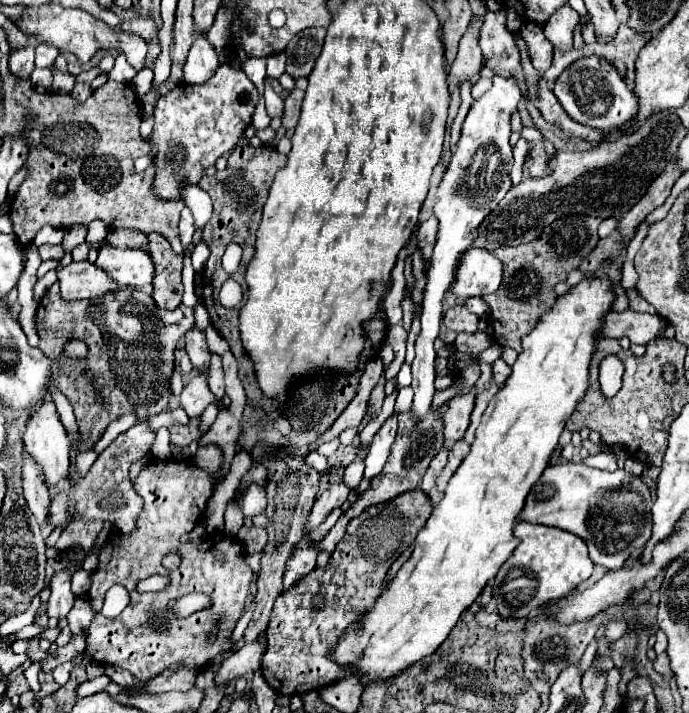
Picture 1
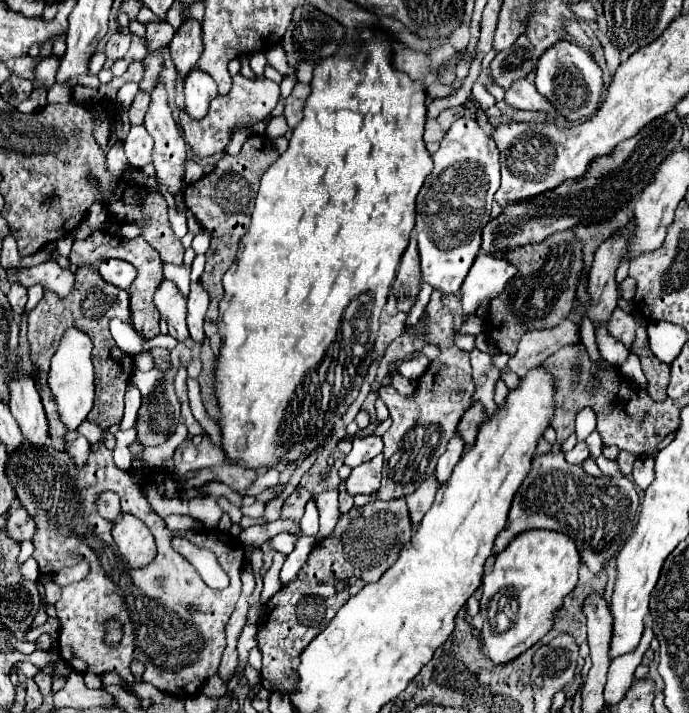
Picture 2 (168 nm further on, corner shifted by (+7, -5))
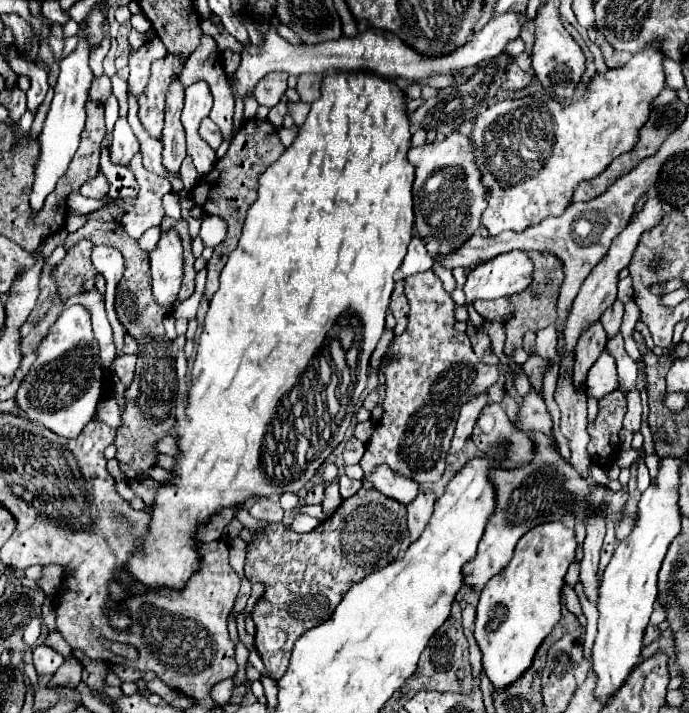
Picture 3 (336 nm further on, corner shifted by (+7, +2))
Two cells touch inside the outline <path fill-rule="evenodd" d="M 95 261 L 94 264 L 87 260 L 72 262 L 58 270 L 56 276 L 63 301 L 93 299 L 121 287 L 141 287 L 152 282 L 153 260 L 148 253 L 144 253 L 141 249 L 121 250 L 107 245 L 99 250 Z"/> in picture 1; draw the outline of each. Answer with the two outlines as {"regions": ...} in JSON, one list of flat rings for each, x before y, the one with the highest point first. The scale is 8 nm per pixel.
{"regions":[[[107,245,99,250,94,266,101,268,120,287,141,287,153,279,153,260,141,249,129,250]],[[83,260,58,270,56,276,63,301,93,299,121,288,101,268]]]}

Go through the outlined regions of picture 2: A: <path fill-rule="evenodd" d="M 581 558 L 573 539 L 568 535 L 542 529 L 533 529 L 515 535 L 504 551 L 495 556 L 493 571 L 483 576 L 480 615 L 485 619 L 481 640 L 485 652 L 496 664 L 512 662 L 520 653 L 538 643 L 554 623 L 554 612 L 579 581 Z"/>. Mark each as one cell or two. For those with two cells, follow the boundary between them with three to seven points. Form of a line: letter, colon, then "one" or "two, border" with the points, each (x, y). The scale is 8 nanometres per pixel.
A: one

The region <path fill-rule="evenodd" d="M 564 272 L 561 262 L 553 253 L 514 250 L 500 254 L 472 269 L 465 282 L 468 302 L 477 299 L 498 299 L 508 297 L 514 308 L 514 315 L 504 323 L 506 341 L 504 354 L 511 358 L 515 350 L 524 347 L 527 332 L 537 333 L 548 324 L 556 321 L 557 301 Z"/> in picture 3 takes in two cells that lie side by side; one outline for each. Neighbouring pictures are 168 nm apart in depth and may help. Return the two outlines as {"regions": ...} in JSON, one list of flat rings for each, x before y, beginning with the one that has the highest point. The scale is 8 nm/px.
{"regions":[[[524,250,500,254,468,273,466,299,473,303,477,299,498,299,523,292,533,281,533,270,533,261]],[[528,251,528,256,534,265,533,281,530,281,530,285,523,292,508,296,516,309,510,320,504,323,506,333,504,354,509,358,515,350,524,347,524,336,527,332,537,333,538,330,556,321,557,317,557,301,564,279,561,262,553,253]]]}

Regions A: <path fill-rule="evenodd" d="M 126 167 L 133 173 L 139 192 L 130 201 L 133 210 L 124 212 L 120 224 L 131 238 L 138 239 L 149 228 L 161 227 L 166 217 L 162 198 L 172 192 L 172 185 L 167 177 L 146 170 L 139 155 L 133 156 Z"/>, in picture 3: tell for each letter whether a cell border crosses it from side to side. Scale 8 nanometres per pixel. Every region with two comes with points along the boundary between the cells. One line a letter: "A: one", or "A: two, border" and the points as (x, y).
A: one

